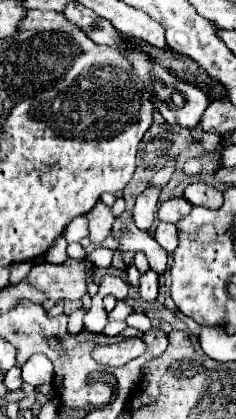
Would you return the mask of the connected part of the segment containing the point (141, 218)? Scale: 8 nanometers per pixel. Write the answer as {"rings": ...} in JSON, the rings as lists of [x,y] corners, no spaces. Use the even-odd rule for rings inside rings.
{"rings":[[[145,189],[135,203],[133,209],[133,219],[137,223],[139,229],[143,231],[151,231],[151,225],[155,221],[155,213],[157,213],[157,203],[159,203],[159,189]]]}

